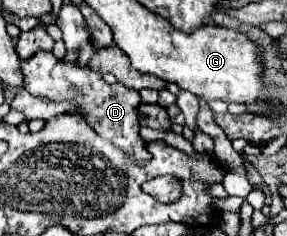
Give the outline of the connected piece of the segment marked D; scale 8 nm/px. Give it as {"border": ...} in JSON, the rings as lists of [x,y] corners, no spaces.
{"border":[[[38,51],[32,59],[22,63],[24,73],[24,89],[32,95],[40,95],[52,103],[70,103],[76,111],[88,121],[88,125],[112,145],[118,145],[124,153],[136,159],[140,167],[150,163],[152,155],[148,151],[148,141],[140,135],[140,121],[138,121],[138,107],[140,107],[140,93],[134,89],[124,87],[122,83],[108,85],[98,73],[90,71],[88,67],[76,67],[74,63],[60,61],[48,51]]]}

